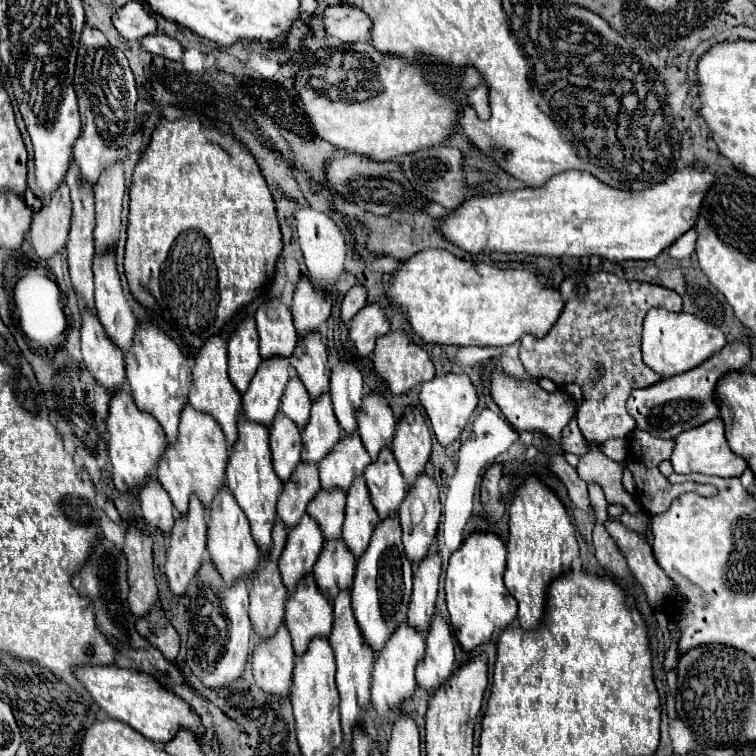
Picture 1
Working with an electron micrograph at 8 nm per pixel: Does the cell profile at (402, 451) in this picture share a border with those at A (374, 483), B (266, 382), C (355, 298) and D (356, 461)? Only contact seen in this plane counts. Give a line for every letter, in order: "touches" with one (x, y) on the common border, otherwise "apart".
A: touches (399, 468)
B: apart
C: apart
D: apart

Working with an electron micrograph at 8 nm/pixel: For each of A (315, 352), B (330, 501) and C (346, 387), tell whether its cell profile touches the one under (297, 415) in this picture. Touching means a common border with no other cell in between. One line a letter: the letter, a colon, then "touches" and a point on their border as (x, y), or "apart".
A: touches (303, 386)
B: apart
C: apart

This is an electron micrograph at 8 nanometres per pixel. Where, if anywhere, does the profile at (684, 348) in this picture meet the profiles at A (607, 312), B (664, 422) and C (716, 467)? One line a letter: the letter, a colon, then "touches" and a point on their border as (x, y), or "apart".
A: touches (642, 334)
B: touches (696, 366)
C: apart

